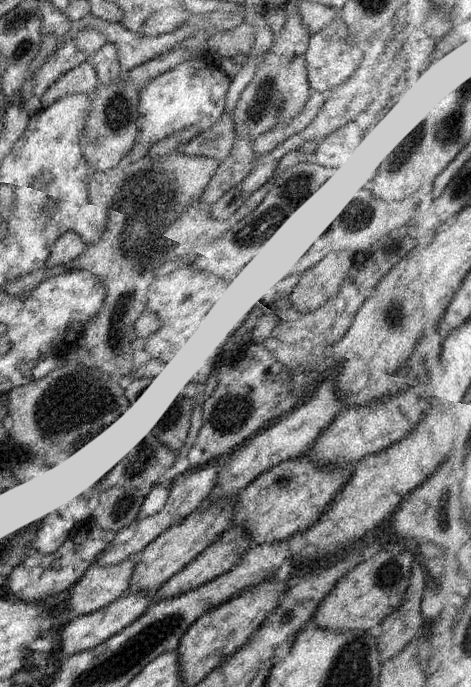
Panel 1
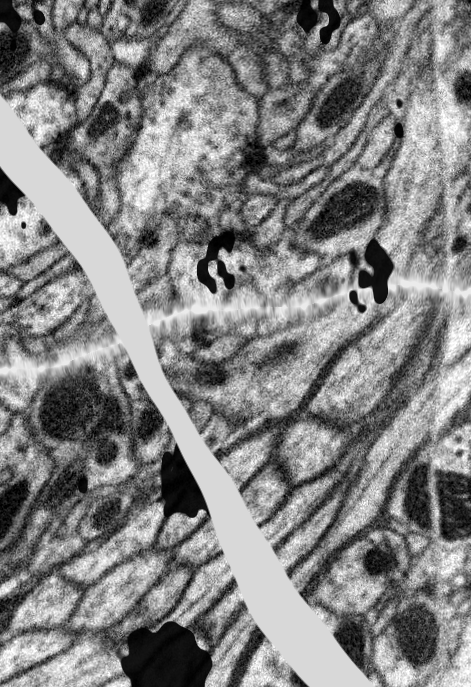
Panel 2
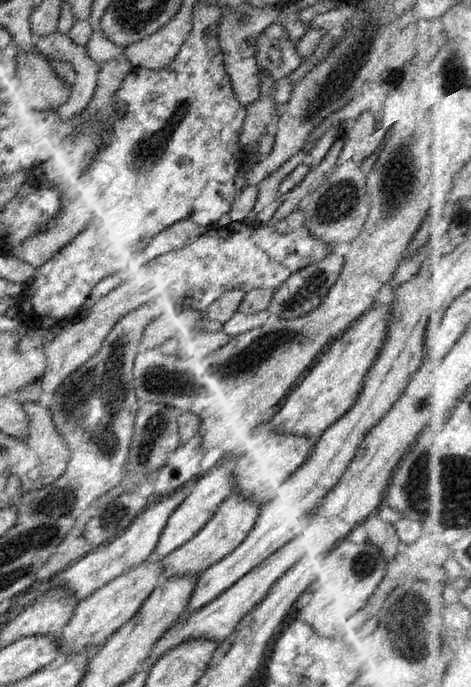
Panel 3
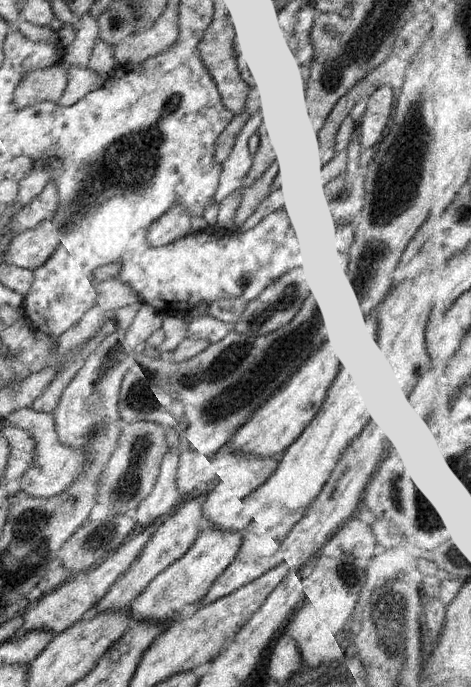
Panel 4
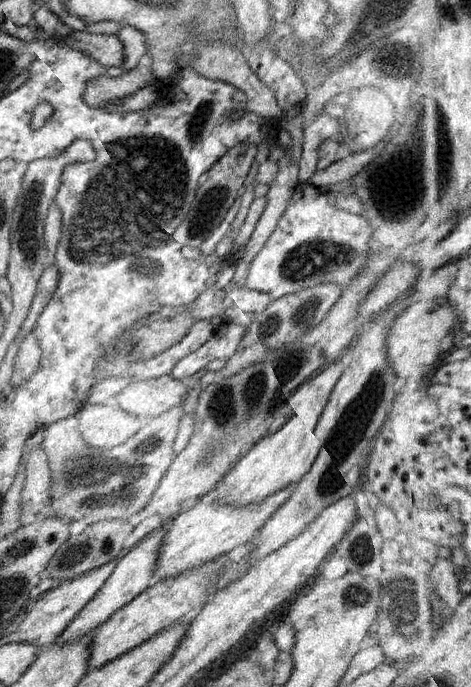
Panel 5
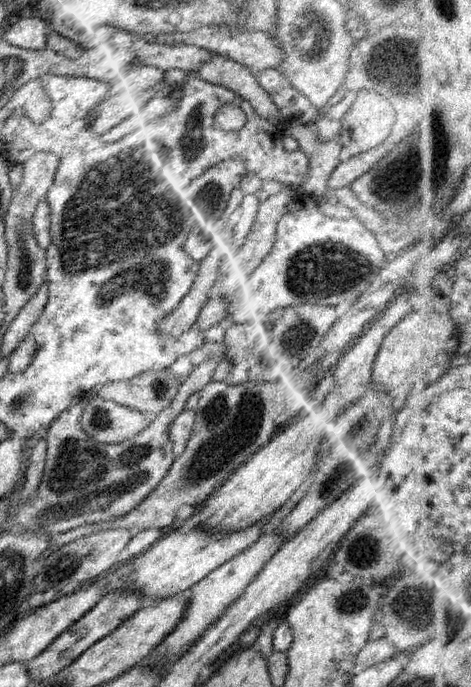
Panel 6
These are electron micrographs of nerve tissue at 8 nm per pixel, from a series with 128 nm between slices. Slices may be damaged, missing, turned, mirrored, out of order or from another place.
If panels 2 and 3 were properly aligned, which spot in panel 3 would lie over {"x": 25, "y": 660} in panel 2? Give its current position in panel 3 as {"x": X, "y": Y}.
{"x": 38, "y": 650}

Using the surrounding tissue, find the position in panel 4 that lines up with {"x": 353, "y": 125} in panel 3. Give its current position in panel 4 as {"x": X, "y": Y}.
{"x": 373, "y": 107}

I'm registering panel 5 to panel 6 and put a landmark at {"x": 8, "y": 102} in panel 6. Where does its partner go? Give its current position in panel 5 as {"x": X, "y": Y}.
{"x": 8, "y": 95}

